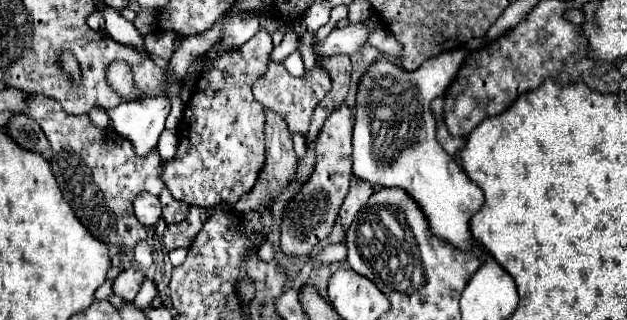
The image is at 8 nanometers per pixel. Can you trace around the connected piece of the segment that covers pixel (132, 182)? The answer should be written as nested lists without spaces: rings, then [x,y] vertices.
[[[30,95],[26,115],[42,127],[50,141],[50,165],[74,215],[92,235],[96,235],[96,239],[102,239],[108,245],[120,245],[126,255],[132,257],[134,245],[146,239],[146,229],[136,219],[132,201],[142,191],[160,195],[164,189],[164,183],[158,177],[162,163],[158,151],[150,151],[144,159],[136,157],[130,141],[116,135],[114,129],[98,129],[88,115],[68,115],[52,97]]]

